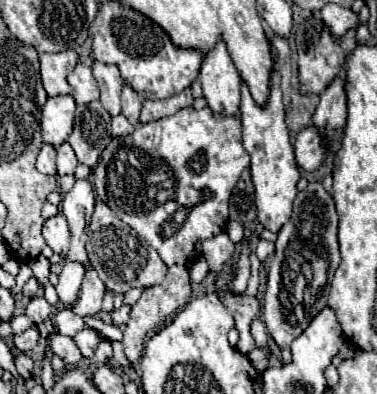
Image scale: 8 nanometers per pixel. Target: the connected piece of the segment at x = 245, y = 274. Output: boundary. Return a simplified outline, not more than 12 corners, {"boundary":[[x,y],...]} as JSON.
{"boundary":[[240,255],[234,293],[244,293],[250,279],[250,259]]}

